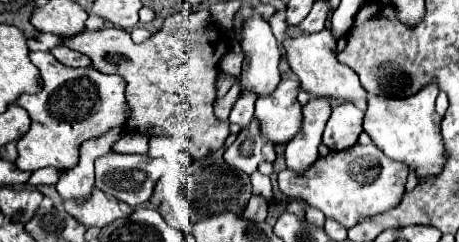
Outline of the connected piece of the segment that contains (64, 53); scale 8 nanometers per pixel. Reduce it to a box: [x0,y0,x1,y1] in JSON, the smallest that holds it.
[51,46,91,68]

